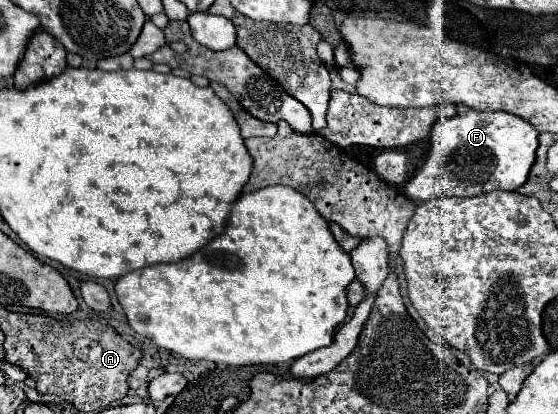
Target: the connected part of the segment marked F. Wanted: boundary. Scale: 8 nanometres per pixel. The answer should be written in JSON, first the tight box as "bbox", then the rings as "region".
{"bbox":[406,110,538,200],"region":[[[468,110],[454,118],[434,122],[434,148],[422,170],[406,184],[406,196],[414,200],[430,200],[430,196],[478,196],[496,188],[516,190],[530,172],[538,148],[538,130],[510,112],[478,112]]]}

